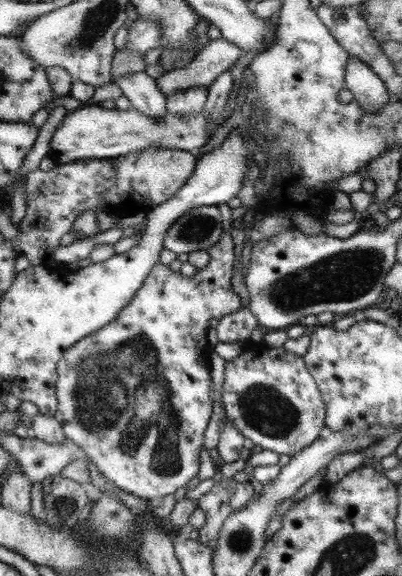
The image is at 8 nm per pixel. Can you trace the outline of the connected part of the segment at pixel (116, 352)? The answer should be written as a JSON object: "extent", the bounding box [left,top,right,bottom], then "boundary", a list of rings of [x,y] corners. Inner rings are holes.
{"extent":[55,232,242,501],"boundary":[[[223,232],[221,237],[217,257],[215,257],[215,246],[210,247],[208,249],[209,263],[207,263],[207,267],[198,270],[195,277],[181,275],[181,272],[168,271],[161,261],[157,262],[145,278],[141,289],[137,290],[131,302],[117,314],[117,318],[112,323],[107,324],[106,327],[75,343],[68,351],[64,352],[63,358],[57,363],[56,399],[58,400],[58,407],[55,417],[61,424],[65,437],[81,447],[109,483],[128,494],[137,495],[141,499],[159,501],[165,495],[175,493],[179,487],[186,487],[187,483],[197,477],[199,473],[203,433],[207,429],[212,414],[213,399],[209,363],[209,353],[212,348],[207,339],[208,330],[210,329],[209,320],[213,318],[221,319],[224,315],[229,315],[242,308],[241,297],[235,293],[231,285],[231,276],[233,275],[233,266],[235,265],[238,249],[229,233]]]}

